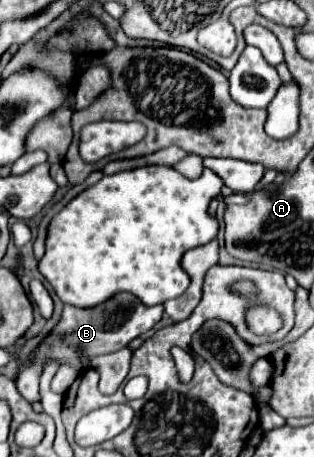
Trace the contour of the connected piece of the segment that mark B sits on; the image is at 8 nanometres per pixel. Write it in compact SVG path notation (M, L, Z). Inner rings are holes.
M115 293L107 301L89 307L89 309L79 309L73 305L65 305L59 323L51 329L51 333L41 341L41 345L35 349L33 357L27 359L17 373L17 391L27 399L27 401L37 401L39 399L39 377L43 369L51 363L57 361L59 365L77 365L77 371L85 369L81 359L93 359L97 355L113 353L123 349L131 339L147 333L163 315L163 305L153 305L147 307L143 305L137 297L131 297L131 293Z

